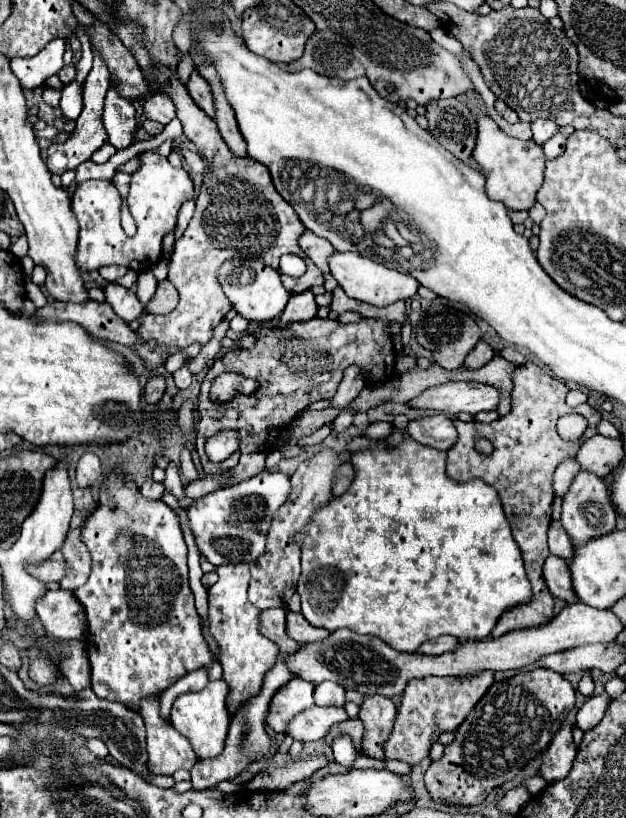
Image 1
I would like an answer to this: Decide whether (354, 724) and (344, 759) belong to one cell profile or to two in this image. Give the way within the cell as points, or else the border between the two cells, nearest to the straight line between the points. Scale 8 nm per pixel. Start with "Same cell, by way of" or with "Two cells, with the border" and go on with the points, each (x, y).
Two cells, with the border (331, 746), (333, 739), (336, 739), (339, 735), (349, 735), (349, 737), (351, 737), (351, 739), (353, 740), (355, 747), (358, 749), (359, 753)

